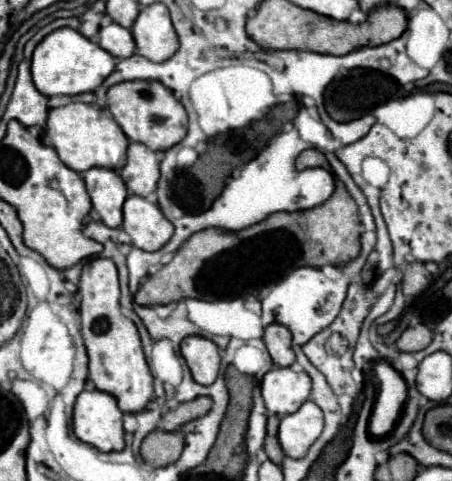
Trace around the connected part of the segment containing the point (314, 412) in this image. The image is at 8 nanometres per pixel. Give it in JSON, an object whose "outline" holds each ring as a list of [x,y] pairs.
{"outline":[[[306,401],[296,413],[284,415],[280,419],[278,441],[282,451],[292,459],[302,459],[308,447],[320,437],[324,427],[322,411],[316,403]]]}

